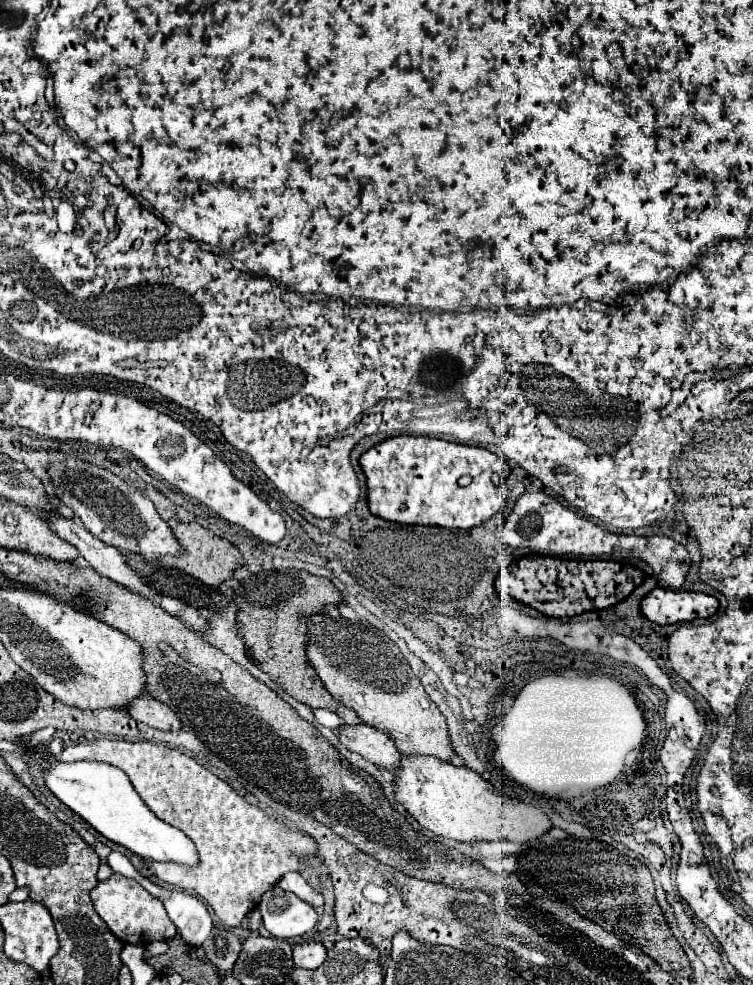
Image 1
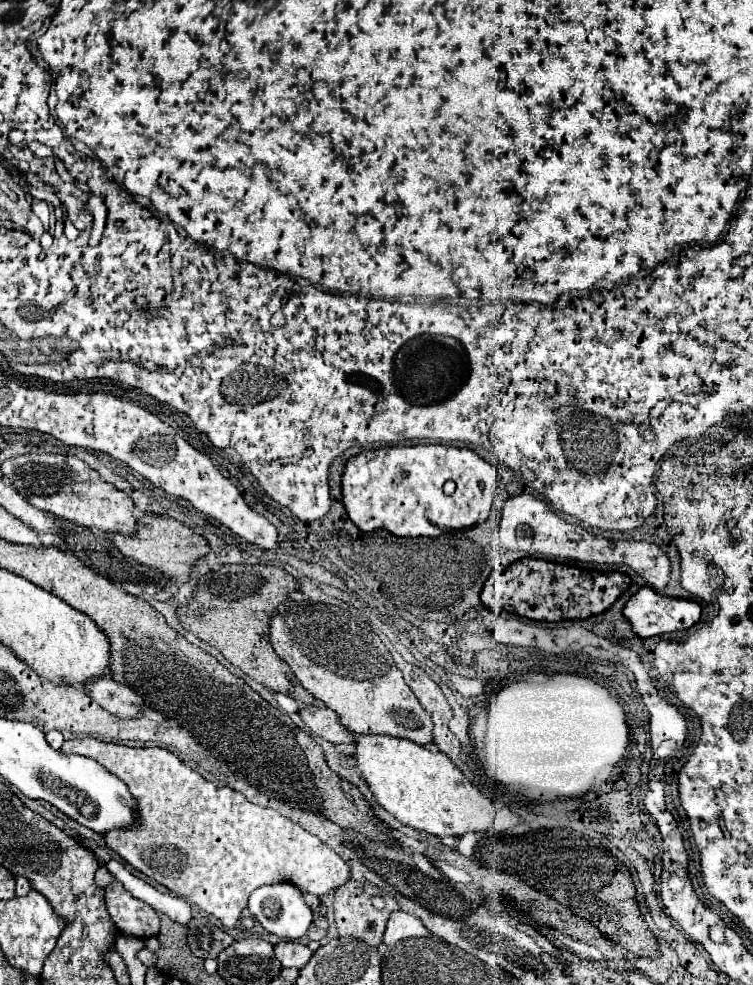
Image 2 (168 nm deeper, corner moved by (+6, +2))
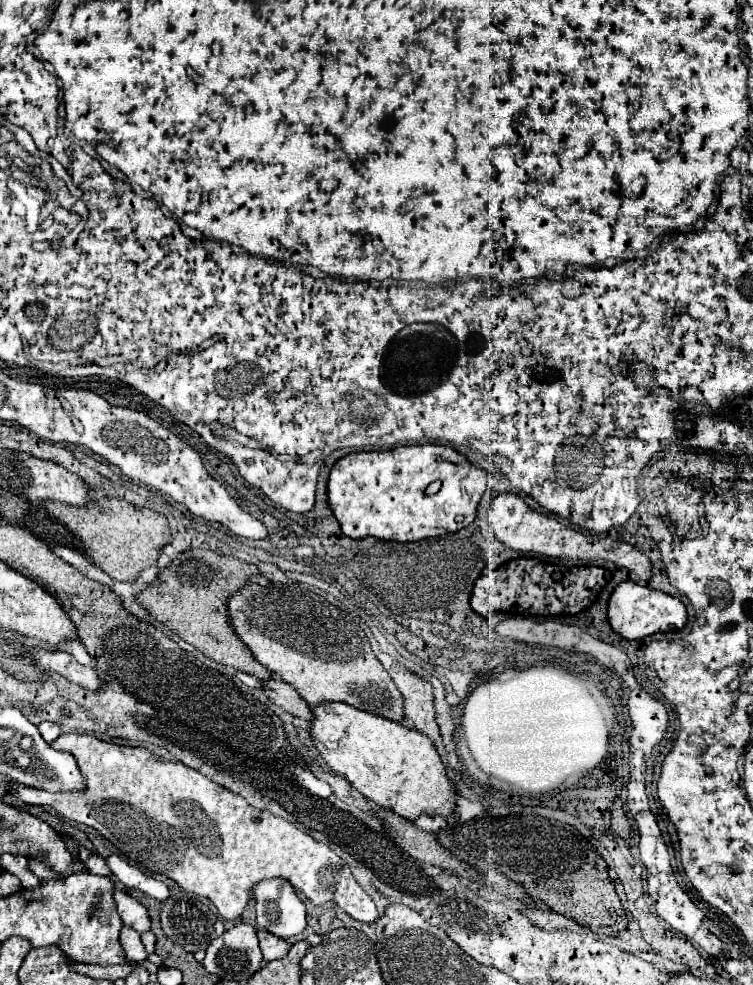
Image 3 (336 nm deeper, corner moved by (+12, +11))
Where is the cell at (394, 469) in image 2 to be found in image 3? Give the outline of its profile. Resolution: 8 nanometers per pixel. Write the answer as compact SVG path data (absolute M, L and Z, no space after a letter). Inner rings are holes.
M416 444L416 446L400 446L394 450L380 452L358 452L340 458L328 478L328 506L338 520L344 536L362 540L362 538L378 538L388 542L418 542L424 538L434 538L434 530L438 534L458 532L460 528L472 524L476 518L476 508L486 492L488 474L480 466L470 464L462 454L454 448L438 446L438 444ZM434 482L442 482L442 490L436 496L424 496L424 488ZM458 516L464 520L458 522Z

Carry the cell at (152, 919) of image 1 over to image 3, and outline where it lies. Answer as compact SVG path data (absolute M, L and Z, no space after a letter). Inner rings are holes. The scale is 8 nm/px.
M114 890L114 898L116 898L118 912L120 912L120 918L122 918L124 926L130 926L140 934L150 930L148 910L138 900L128 896L124 890Z

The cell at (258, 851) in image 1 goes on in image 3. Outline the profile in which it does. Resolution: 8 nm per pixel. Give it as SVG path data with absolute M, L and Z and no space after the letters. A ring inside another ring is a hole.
M78 732L60 734L50 746L54 750L70 752L76 758L86 788L82 792L50 792L44 788L8 782L8 794L22 800L24 804L50 806L68 820L76 820L96 828L128 860L150 872L172 878L186 892L210 898L222 918L234 920L246 910L248 902L252 900L252 888L256 886L256 882L282 878L288 880L294 890L302 892L312 906L336 902L346 914L360 922L378 922L380 916L372 898L360 888L360 884L350 874L348 864L336 852L332 852L326 844L312 840L312 836L304 834L284 818L278 818L268 810L252 808L242 796L208 780L206 776L184 766L182 762L162 762L146 748L116 746Z

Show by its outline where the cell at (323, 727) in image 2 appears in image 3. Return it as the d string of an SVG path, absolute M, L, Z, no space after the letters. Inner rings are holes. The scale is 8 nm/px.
M270 678L270 680L264 680L262 682L262 692L268 696L270 702L274 702L276 706L284 708L286 712L290 712L292 716L298 716L298 718L312 718L310 714L310 706L296 694L296 690L292 690L292 686L288 686L286 682L282 680L276 680L276 678Z

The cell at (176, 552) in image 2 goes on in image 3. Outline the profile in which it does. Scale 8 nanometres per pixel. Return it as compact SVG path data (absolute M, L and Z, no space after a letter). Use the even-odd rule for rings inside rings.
M120 498L90 500L82 506L48 500L44 502L44 508L76 538L80 538L80 550L94 566L120 582L134 582L144 568L156 566L160 548L172 540L168 520L162 514L148 508L138 508Z

